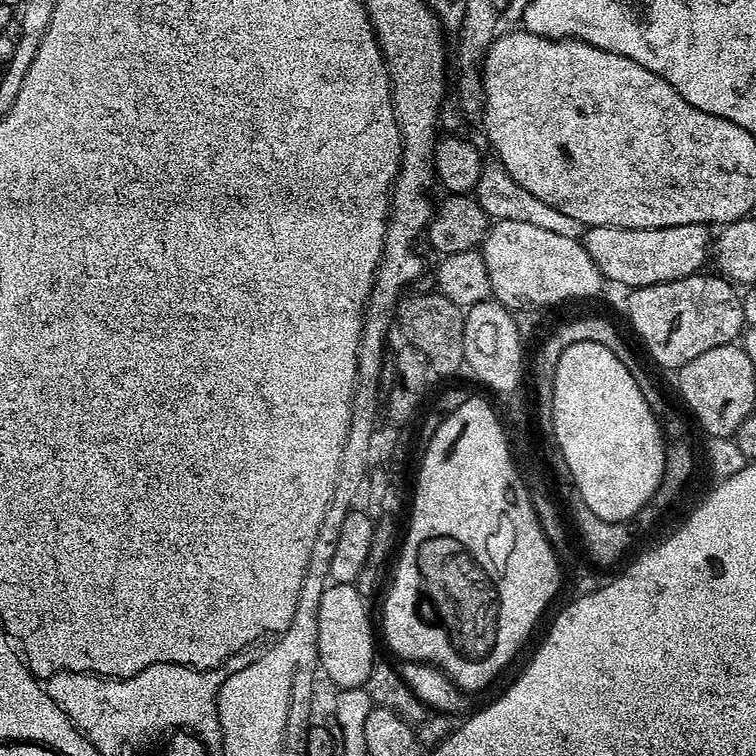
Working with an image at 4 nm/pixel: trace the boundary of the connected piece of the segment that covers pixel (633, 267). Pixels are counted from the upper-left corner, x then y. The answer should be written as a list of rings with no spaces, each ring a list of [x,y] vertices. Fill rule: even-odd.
[[[706,224],[665,228],[594,226],[585,231],[582,243],[605,281],[625,284],[628,290],[695,276],[710,260],[710,228]]]

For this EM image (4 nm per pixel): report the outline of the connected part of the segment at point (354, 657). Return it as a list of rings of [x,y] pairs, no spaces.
[[[329,583],[318,602],[318,661],[329,681],[340,690],[364,686],[378,660],[376,640],[372,637],[372,616],[368,613],[368,604],[358,589],[356,584]]]

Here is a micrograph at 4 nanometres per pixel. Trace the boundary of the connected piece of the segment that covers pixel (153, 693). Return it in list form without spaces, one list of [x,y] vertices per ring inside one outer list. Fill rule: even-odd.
[[[249,646],[247,648],[243,648],[242,650],[238,650],[233,656],[231,656],[230,659],[228,659],[226,667],[221,666],[219,668],[201,670],[198,668],[187,668],[184,664],[179,664],[177,668],[164,668],[164,672],[146,672],[145,670],[142,670],[133,676],[121,676],[119,678],[113,678],[112,696],[104,696],[102,704],[90,704],[90,702],[92,702],[92,698],[90,698],[90,696],[55,696],[54,706],[58,706],[58,710],[62,710],[63,712],[71,712],[72,716],[76,716],[76,722],[82,722],[82,724],[84,724],[84,731],[98,732],[98,740],[116,740],[116,728],[100,728],[100,724],[116,724],[116,718],[158,718],[158,722],[168,722],[168,724],[152,724],[152,720],[142,720],[140,724],[134,724],[134,726],[132,726],[132,730],[136,730],[136,728],[138,728],[138,736],[146,736],[146,738],[148,738],[148,734],[150,734],[150,738],[152,738],[152,732],[156,732],[154,728],[158,728],[159,733],[161,732],[161,729],[168,728],[168,725],[172,724],[188,724],[188,727],[197,727],[197,731],[204,732],[204,736],[206,736],[208,732],[222,732],[222,726],[220,725],[220,719],[218,718],[218,710],[216,709],[216,696],[220,692],[222,682],[226,682],[229,672],[237,672],[246,666],[250,666],[250,662],[257,660],[257,658],[260,657],[260,654],[261,649],[259,647]]]

